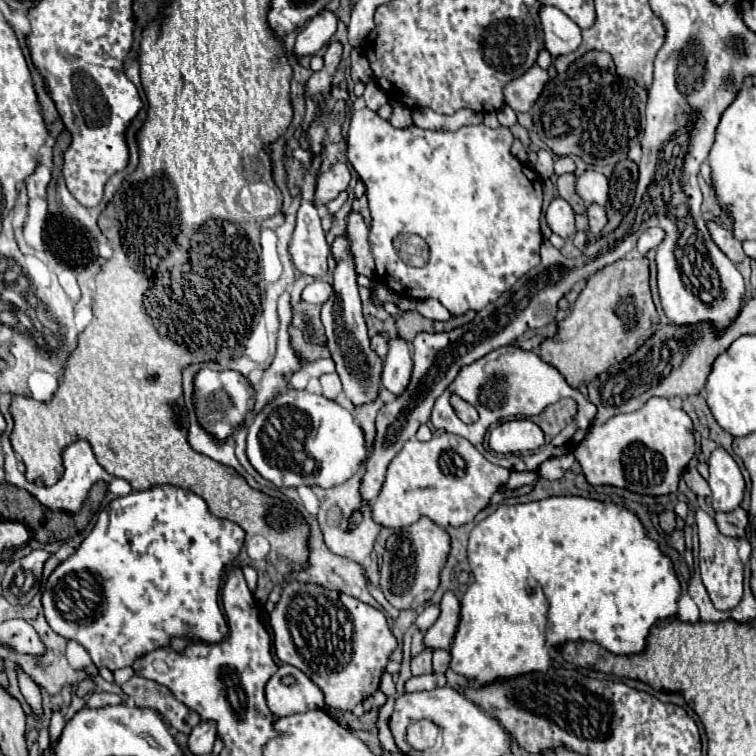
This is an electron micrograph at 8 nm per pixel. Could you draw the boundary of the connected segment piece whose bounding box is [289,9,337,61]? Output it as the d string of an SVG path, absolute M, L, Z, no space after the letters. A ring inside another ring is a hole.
M323 9L323 11L321 11L319 15L315 15L315 17L305 25L305 29L297 35L293 53L289 55L291 61L299 61L301 57L315 55L323 45L329 43L329 39L333 37L335 29L337 29L337 17L335 17L335 13Z

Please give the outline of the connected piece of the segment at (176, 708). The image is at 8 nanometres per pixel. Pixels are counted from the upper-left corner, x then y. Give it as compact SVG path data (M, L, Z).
M133 675L123 685L123 691L139 707L151 707L151 709L159 711L171 723L171 727L177 729L179 733L189 733L201 721L197 711L189 709L185 703L175 699L171 689L167 689L165 685L159 685L159 683L151 681L151 679Z

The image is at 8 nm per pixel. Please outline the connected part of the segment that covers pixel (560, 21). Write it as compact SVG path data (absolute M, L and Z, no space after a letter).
M541 7L543 31L545 31L545 49L551 57L561 57L573 53L581 45L581 29L557 7Z

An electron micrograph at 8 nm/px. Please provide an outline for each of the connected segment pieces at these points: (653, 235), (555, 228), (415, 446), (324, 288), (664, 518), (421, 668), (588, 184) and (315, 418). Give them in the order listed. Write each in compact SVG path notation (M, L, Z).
M651 227L651 229L647 229L647 231L639 237L639 241L637 241L637 251L639 251L641 255L645 255L649 249L655 249L661 241L663 241L663 229L661 229L661 227Z
M555 199L547 209L547 223L553 233L567 239L575 235L575 213L565 199Z
M439 433L431 441L417 441L415 437L409 439L403 449L393 457L387 469L387 477L383 483L381 493L373 503L373 519L375 523L389 527L389 529L403 529L411 523L419 521L421 517L429 517L439 527L461 527L465 523L473 523L475 515L489 505L489 499L497 491L501 483L509 479L509 471L505 467L493 465L487 461L467 439L453 435L453 433Z
M313 281L311 285L307 285L301 293L301 299L307 301L307 303L317 303L317 305L323 305L329 295L333 293L333 287L327 283L327 281Z
M663 511L659 515L659 525L661 525L661 529L663 529L665 535L671 535L675 531L675 517L677 515L673 511Z
M425 647L419 655L415 655L411 659L411 673L413 675L425 675L425 673L433 671L433 667L431 667L431 653L433 653L433 649Z
M585 171L583 175L577 177L575 181L575 189L577 189L577 195L587 203L599 203L599 205L605 205L607 201L607 195L609 195L609 181L603 173L597 173L597 171Z
M289 387L285 393L281 393L273 407L263 409L255 415L255 419L247 425L247 457L253 469L267 481L271 481L275 487L335 487L351 479L363 459L365 459L365 439L363 431L355 425L351 411L343 409L335 401L319 395L319 393L309 393L309 391L299 391Z

